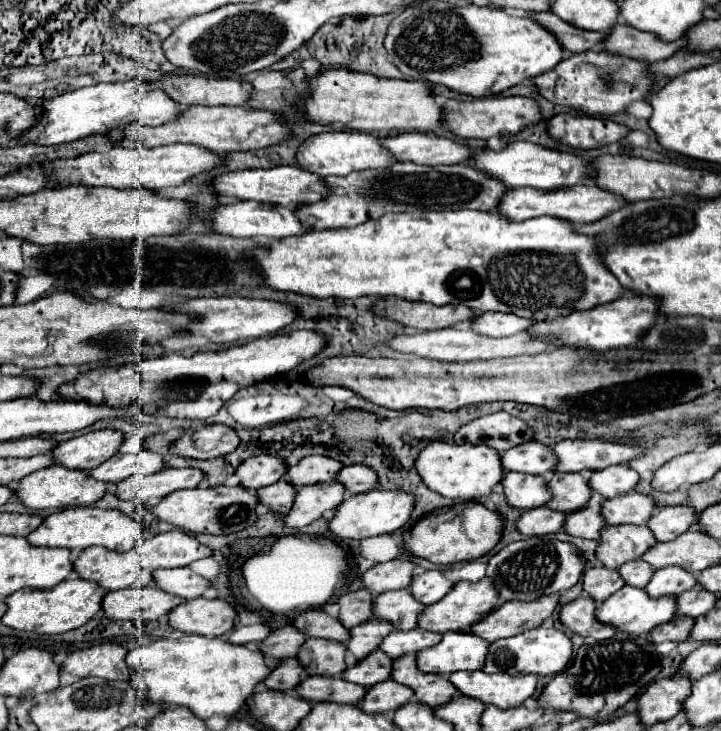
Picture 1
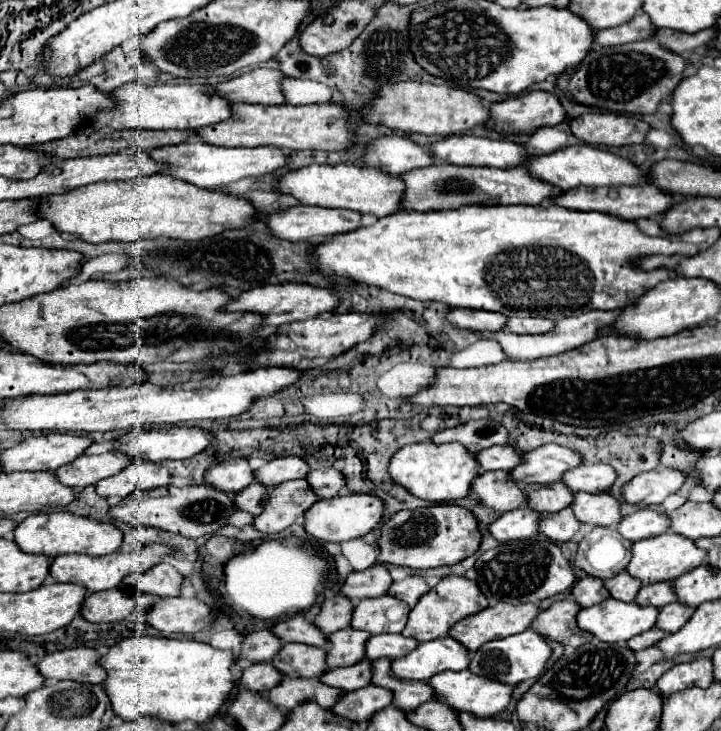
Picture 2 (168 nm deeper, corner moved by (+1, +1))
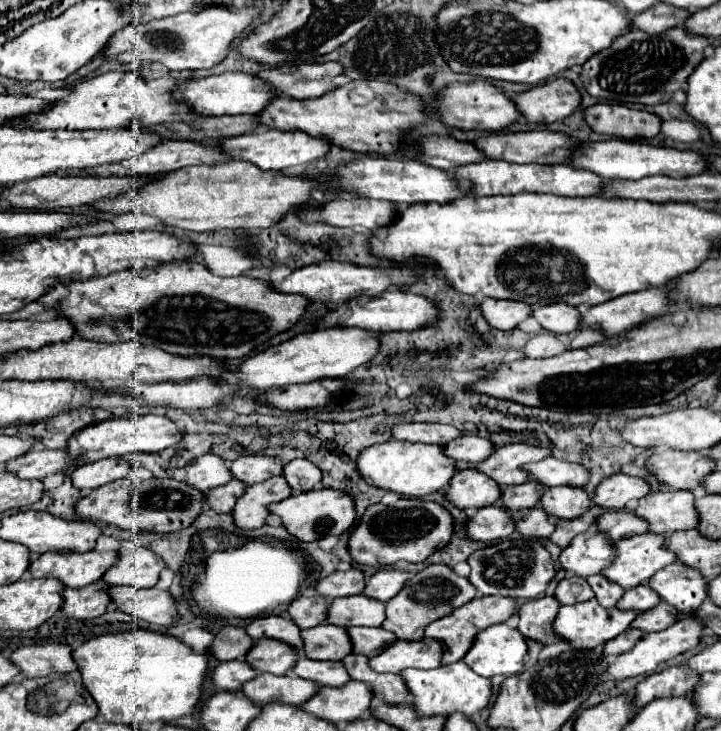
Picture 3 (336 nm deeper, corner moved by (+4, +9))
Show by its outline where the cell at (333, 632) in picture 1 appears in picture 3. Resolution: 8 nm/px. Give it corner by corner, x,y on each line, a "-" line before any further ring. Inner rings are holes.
264,616
264,618
254,618
248,626
246,626
248,634
254,640
260,638
276,638
280,642
290,642
290,646
302,650
304,642
300,636
300,628
294,624
294,620
286,618
286,616

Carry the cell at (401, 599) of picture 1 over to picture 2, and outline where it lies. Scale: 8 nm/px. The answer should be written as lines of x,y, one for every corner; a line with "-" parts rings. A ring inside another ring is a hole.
381,596
359,600
353,608
351,628
363,630
369,634
381,632
401,632
407,624
409,606
397,598

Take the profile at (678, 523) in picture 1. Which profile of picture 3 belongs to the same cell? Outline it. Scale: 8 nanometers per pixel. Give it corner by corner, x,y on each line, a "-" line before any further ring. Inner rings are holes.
610,510
598,518
598,528
606,532
612,540
628,538
630,534
646,534
648,522
638,518
634,512
624,510

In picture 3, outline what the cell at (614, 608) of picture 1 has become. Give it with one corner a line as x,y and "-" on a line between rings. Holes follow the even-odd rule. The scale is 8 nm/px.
596,598
580,602
580,604
572,604
572,606
562,606
556,620
554,620
554,630
558,636
566,638
572,642
572,646
578,648
594,648
598,644
606,644
608,640
612,640
614,636
622,634
624,630
630,628
632,620
638,616
636,610
618,610
618,608
604,608
596,602

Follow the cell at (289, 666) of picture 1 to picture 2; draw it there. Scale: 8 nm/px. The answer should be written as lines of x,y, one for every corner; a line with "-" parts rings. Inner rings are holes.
249,664
249,666
245,666
239,682
247,690
261,694
281,682
281,672
277,672
277,668
273,668
271,664

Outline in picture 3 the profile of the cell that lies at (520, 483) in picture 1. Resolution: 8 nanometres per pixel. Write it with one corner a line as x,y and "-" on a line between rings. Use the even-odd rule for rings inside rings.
458,470
454,482
450,482
444,496
458,508
484,508
496,504
500,498
500,486
478,470

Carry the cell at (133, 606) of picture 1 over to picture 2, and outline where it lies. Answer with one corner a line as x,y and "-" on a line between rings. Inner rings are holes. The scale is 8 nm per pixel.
119,588
89,594
83,602
81,616
89,622
119,622
131,616
135,608
149,608
157,602
157,596
149,594
127,594

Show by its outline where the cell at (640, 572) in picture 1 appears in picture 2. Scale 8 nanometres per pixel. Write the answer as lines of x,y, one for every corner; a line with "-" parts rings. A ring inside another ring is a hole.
625,570
609,580
605,580
605,588
609,590
609,594
615,598
615,600
621,600
621,602
633,602
639,588
641,588
641,582
637,582
635,578
631,578
629,574
625,574

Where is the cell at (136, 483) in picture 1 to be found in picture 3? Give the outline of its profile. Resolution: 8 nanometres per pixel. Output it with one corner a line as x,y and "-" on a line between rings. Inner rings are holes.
106,458
106,460
78,466
72,472
72,482
80,490
94,490
114,480
126,478
130,470
132,470
132,464
126,458

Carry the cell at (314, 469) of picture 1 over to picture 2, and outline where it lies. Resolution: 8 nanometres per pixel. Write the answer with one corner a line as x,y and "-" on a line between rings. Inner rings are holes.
287,456
287,458
273,458
271,462
263,464
261,468
255,470
255,480
267,488
281,484
285,480
295,480
295,478
305,478
309,472
309,466
305,460
297,456

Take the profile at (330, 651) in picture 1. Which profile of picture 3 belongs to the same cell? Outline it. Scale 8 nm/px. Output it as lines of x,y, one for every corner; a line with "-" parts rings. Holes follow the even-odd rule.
272,638
256,640
254,648
246,656
246,660
258,670
258,672
270,672
276,676
286,676
292,672
294,664
298,662
300,654
298,650
290,648
286,642
276,642

